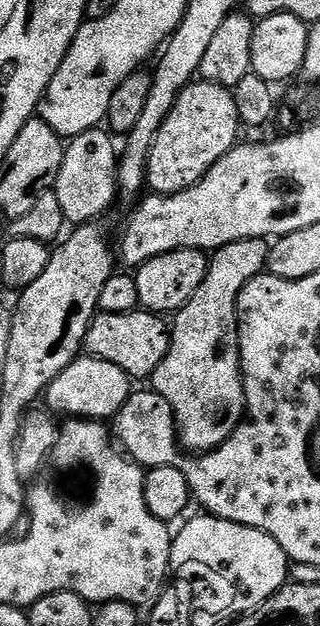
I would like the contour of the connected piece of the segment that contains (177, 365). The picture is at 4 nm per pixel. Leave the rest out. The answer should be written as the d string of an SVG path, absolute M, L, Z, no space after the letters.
M260 237L259 239L239 239L239 243L227 243L221 249L212 250L209 257L207 275L203 279L203 283L199 283L199 291L195 291L195 295L191 295L189 302L172 318L169 350L163 359L163 363L159 363L159 367L155 367L151 378L151 384L153 384L151 389L152 392L163 395L163 399L167 399L171 410L171 421L177 430L179 444L182 450L188 451L190 454L210 453L212 449L220 447L237 430L238 425L241 424L242 417L245 415L245 392L241 382L241 352L239 351L239 339L237 338L237 297L243 291L245 284L266 272L265 260L269 257L269 246L270 242L266 238Z

